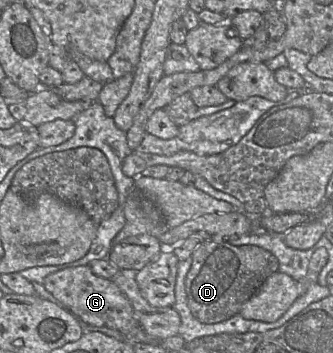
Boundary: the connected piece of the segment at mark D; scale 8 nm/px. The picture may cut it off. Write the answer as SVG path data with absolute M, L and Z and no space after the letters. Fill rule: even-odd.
M202 240L194 250L185 279L187 303L201 323L215 324L239 314L242 306L260 289L266 279L278 271L278 259L256 245L232 245L227 241Z

